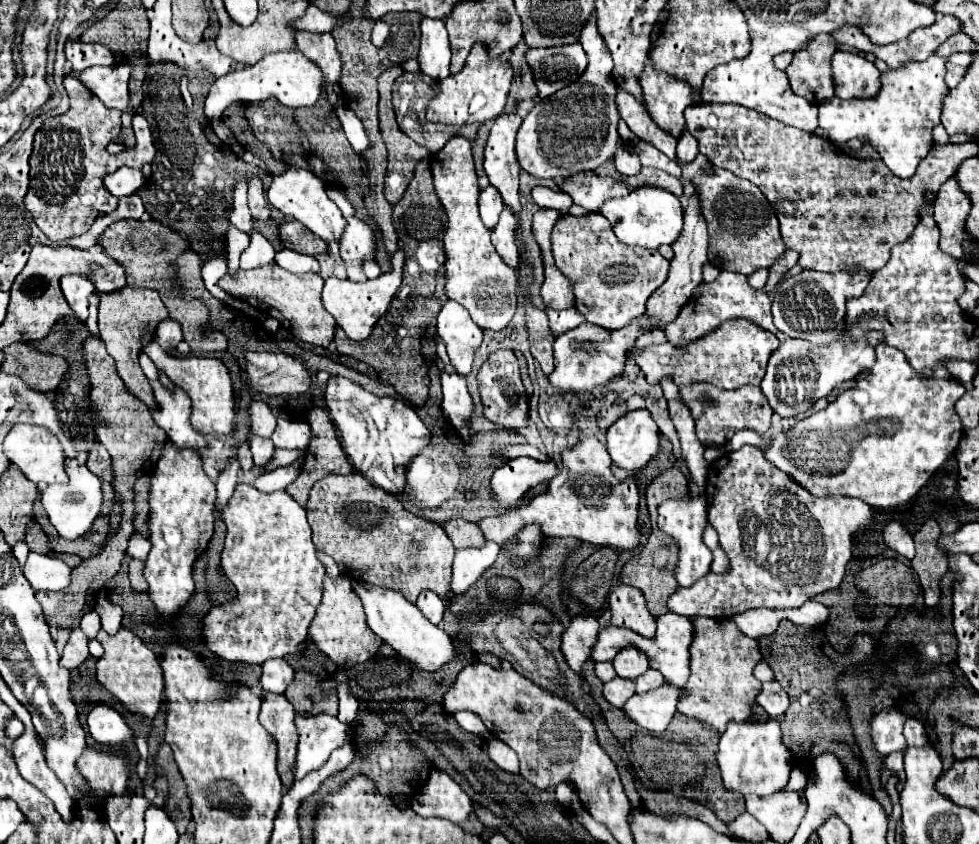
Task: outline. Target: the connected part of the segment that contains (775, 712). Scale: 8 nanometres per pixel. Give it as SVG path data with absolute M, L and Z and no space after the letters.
M777 680L773 682L765 682L763 684L763 692L757 696L755 700L769 716L781 716L787 706L789 706L789 696L787 692L777 684Z

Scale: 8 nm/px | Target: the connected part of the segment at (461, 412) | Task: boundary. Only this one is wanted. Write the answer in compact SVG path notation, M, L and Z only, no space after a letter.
M437 356L434 362L441 372L441 386L443 386L443 416L453 426L469 424L469 416L473 410L473 402L467 392L465 378L457 376L455 372L447 372L444 363Z

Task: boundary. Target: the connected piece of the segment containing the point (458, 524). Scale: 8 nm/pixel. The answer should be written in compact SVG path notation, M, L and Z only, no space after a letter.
M449 520L449 522L441 522L441 526L449 534L449 538L453 540L455 548L469 548L469 546L479 548L481 544L485 544L485 536L481 534L481 528L473 522Z

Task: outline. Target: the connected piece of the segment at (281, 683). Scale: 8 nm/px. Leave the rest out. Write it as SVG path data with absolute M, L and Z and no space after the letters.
M271 658L263 662L261 672L261 688L273 694L283 694L287 686L293 682L293 668L285 658Z

